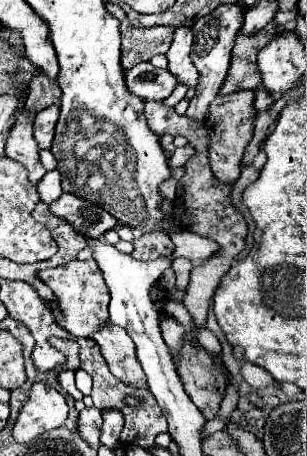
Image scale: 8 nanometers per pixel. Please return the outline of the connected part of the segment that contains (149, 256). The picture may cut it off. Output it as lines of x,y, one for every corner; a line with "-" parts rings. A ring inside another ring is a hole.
142,234
134,240
134,252
132,258
136,260
158,260
168,258
174,252
174,244
166,234

